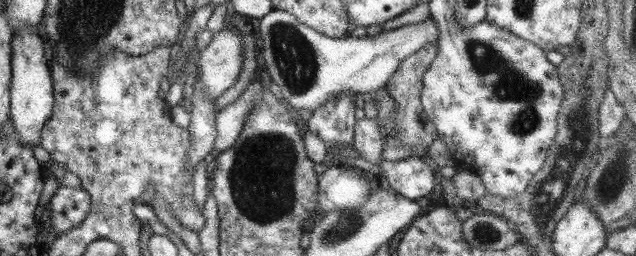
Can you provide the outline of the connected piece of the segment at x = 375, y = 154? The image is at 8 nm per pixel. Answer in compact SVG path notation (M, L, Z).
M371 119L358 120L354 125L353 148L365 162L376 164L381 158L383 141L379 135L379 126L376 121Z

